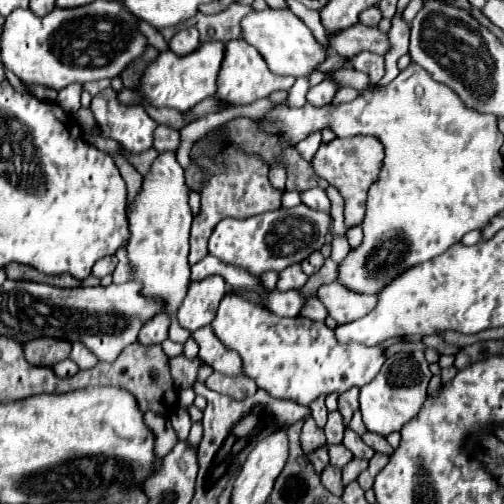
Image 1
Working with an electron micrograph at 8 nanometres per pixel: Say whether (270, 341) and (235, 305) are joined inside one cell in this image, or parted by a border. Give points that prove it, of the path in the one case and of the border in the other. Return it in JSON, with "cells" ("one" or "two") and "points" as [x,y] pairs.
{"cells":"one","points":[[270,339],[258,334]]}

